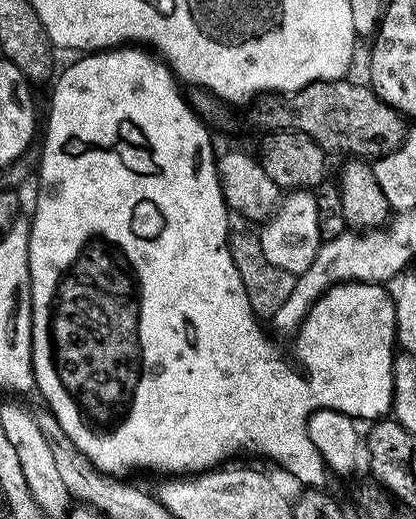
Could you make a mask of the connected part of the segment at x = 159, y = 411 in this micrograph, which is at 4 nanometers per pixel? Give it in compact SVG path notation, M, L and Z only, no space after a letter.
M118 47L116 49L106 49L104 51L93 51L88 55L81 55L74 65L69 65L56 78L57 86L53 89L53 110L49 113L49 126L45 129L45 146L41 149L41 190L37 193L37 206L33 209L31 224L29 226L29 270L31 271L31 359L33 360L33 374L35 375L35 389L43 400L44 408L50 409L67 439L75 443L75 447L97 468L101 473L110 475L125 475L132 469L154 469L157 475L196 475L211 469L224 466L228 457L233 457L241 451L245 453L258 453L261 457L270 457L281 469L286 469L291 476L305 487L321 487L325 480L331 477L325 467L323 455L311 443L309 438L309 416L316 409L340 409L348 417L362 419L381 419L392 410L393 407L393 359L395 356L395 338L397 336L397 320L395 319L395 307L393 306L392 292L384 284L369 284L363 281L342 281L338 285L333 285L326 290L317 302L311 306L309 314L302 319L296 332L292 334L293 357L281 353L276 343L261 330L262 322L251 311L251 303L247 299L247 291L243 287L243 279L231 259L229 250L229 220L231 214L228 205L225 203L225 196L219 183L217 174L217 157L213 153L213 141L209 138L210 126L198 117L197 112L189 104L186 94L181 94L182 86L172 69L161 60L160 56L154 55L145 47Z

